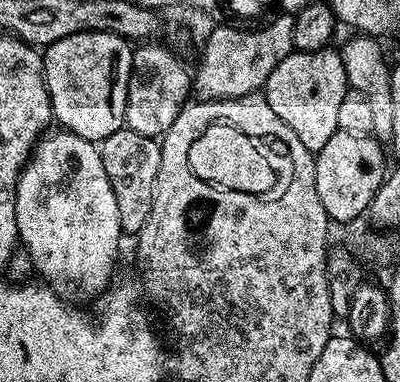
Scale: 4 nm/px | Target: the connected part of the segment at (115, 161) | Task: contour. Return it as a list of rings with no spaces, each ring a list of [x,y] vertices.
[[[124,125],[117,133],[109,133],[109,137],[102,139],[98,148],[101,153],[101,165],[105,165],[105,174],[109,176],[109,185],[113,185],[113,197],[117,197],[121,229],[128,236],[138,236],[145,220],[149,218],[149,209],[153,209],[157,169],[161,169],[160,140],[133,133],[133,129]]]

